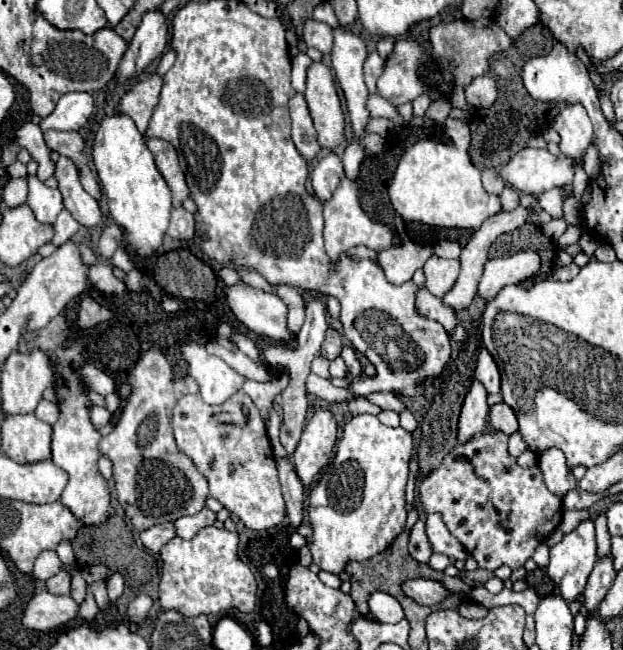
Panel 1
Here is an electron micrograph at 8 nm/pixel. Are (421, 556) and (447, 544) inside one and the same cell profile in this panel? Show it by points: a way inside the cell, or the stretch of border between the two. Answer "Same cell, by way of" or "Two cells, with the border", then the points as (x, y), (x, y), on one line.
Two cells, with the border (424, 517), (426, 523), (426, 534), (428, 535), (428, 540), (430, 541), (430, 546), (432, 547), (433, 552)

